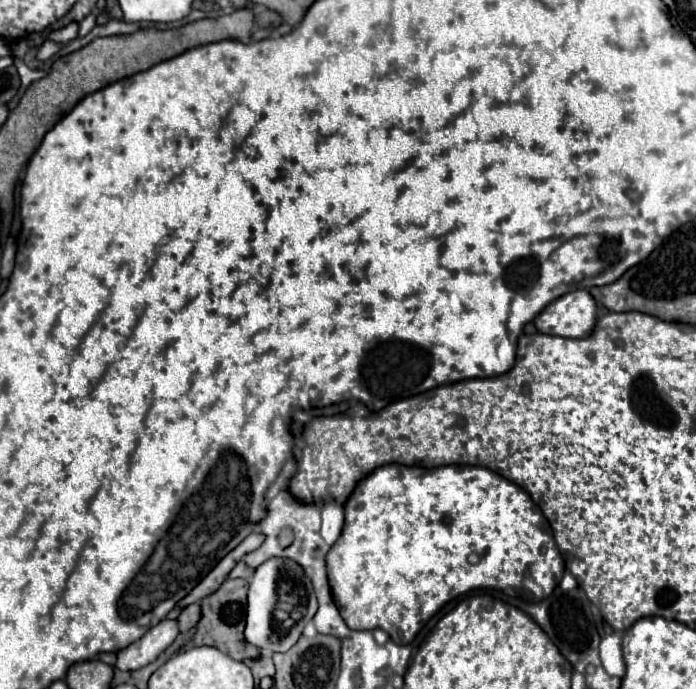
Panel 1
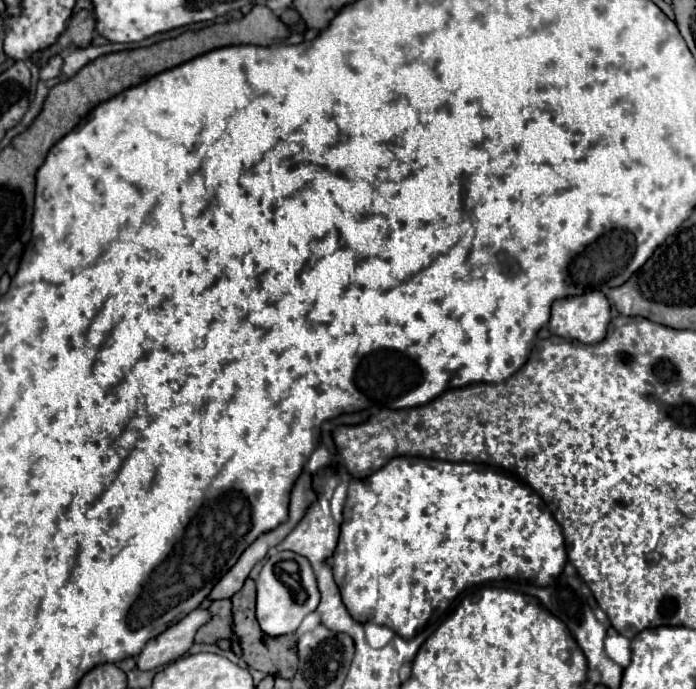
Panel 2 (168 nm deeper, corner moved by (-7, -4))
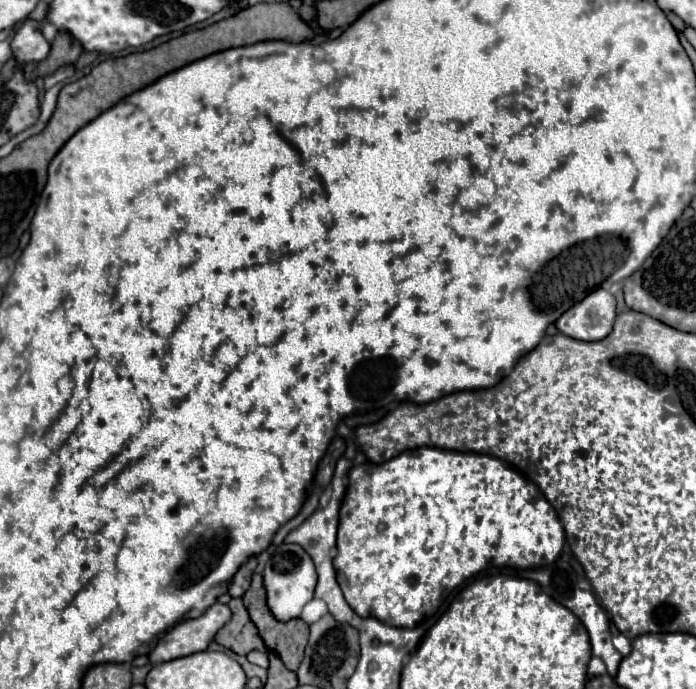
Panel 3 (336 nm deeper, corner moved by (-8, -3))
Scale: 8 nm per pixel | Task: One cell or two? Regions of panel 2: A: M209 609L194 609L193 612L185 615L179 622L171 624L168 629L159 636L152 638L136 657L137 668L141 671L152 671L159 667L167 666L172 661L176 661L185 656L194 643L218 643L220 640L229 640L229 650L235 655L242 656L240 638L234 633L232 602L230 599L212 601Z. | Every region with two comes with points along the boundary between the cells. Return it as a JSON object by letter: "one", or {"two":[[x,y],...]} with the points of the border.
{"A":{"two":[[208,609],[210,617],[195,633],[194,642]]}}

